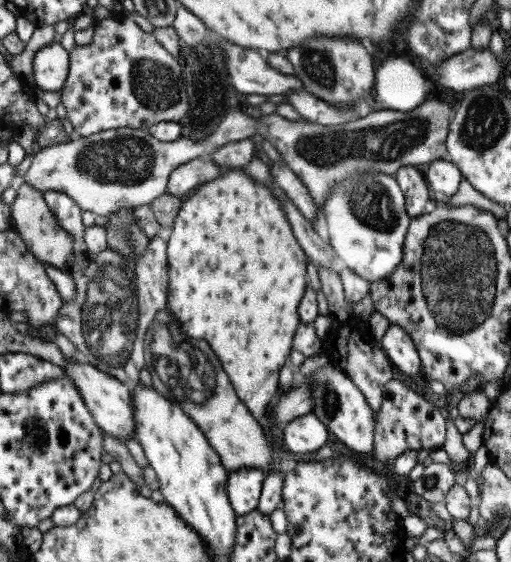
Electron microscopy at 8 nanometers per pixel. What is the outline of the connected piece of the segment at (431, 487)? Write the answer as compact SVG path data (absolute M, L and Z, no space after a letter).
M432 462L424 466L423 473L412 481L413 493L428 503L442 502L453 482L454 468L448 464Z

